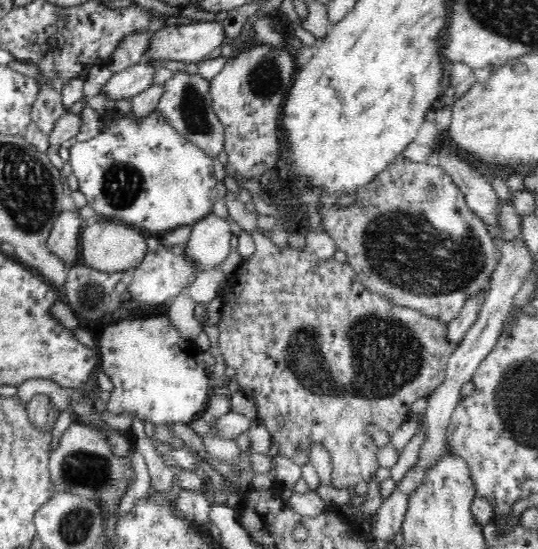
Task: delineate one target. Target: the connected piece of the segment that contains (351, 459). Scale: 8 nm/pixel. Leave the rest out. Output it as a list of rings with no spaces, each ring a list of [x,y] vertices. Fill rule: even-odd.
[[[257,230],[252,231],[251,237],[255,243],[255,253],[246,262],[241,262],[233,274],[228,275],[225,286],[220,292],[223,304],[221,320],[217,323],[219,349],[225,360],[225,365],[233,367],[236,371],[230,381],[236,382],[238,389],[246,393],[256,403],[256,419],[268,430],[273,445],[277,447],[278,455],[302,467],[310,461],[310,445],[319,443],[324,446],[332,459],[333,483],[330,485],[340,491],[344,489],[350,492],[360,488],[368,488],[380,465],[377,460],[379,446],[368,435],[366,427],[376,425],[376,427],[387,431],[388,435],[396,433],[410,415],[412,403],[421,397],[430,396],[434,389],[444,381],[448,358],[457,348],[461,339],[456,343],[451,343],[446,337],[448,323],[442,323],[433,317],[430,319],[415,309],[394,305],[383,295],[364,288],[362,282],[357,278],[356,272],[346,262],[319,259],[308,248],[300,251],[294,247],[280,246],[280,243],[272,242],[270,238]]]

